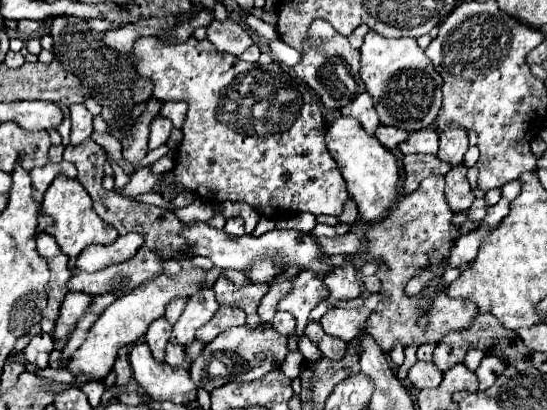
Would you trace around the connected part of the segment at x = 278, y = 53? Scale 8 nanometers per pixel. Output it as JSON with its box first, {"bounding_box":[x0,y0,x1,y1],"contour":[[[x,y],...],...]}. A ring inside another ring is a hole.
{"bounding_box":[269,39,301,67],"contour":[[[281,39],[271,42],[269,50],[273,57],[289,67],[295,66],[301,59],[300,53],[286,45]]]}

